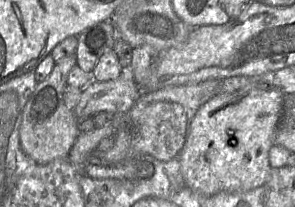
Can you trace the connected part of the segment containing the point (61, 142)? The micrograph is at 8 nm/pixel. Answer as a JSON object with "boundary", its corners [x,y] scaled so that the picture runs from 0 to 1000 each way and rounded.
{"boundary":[[[231,271],[186,304],[169,362],[122,406],[95,478],[64,623],[68,705],[78,734],[125,792],[146,797],[197,768],[231,763],[271,638],[264,570],[217,493],[217,435],[231,415],[234,348],[258,309],[258,271]]]}

